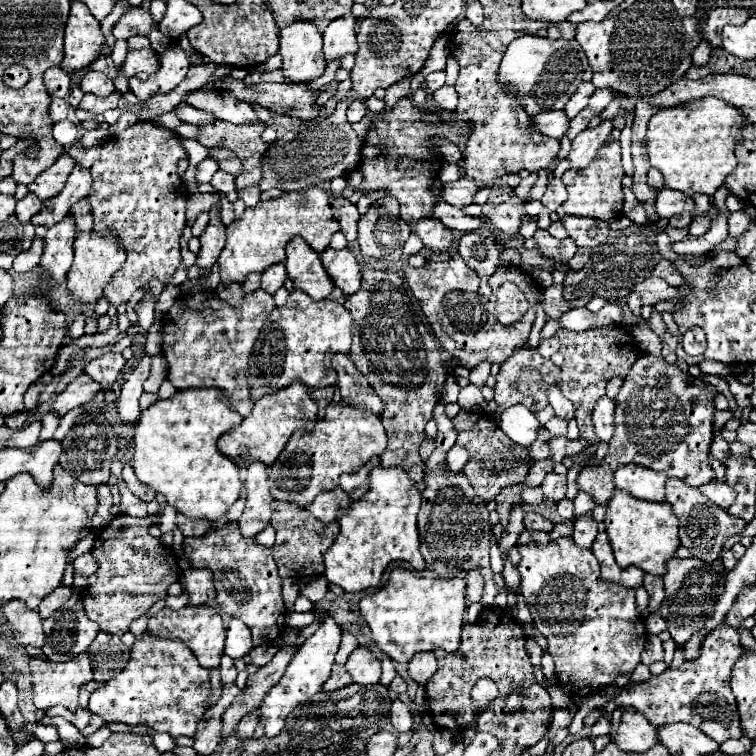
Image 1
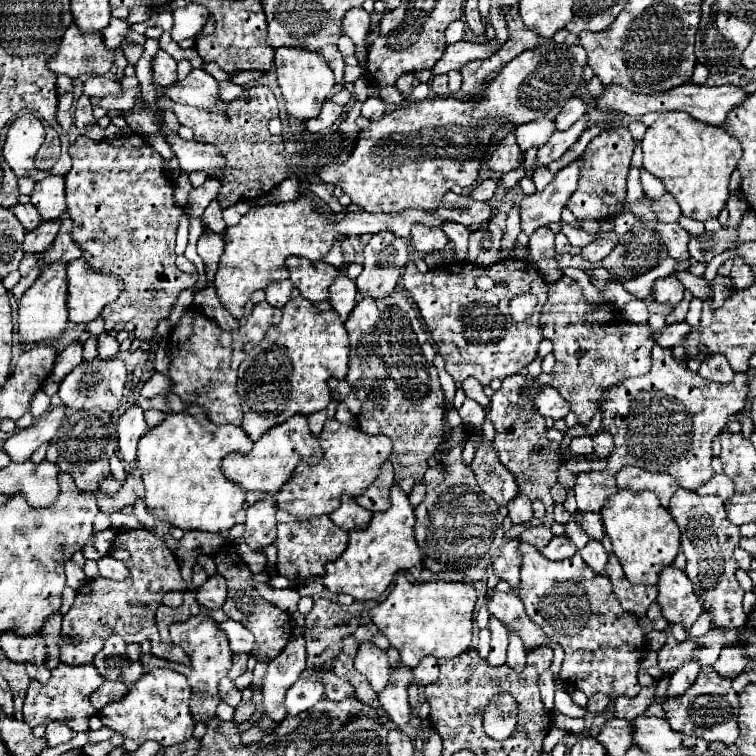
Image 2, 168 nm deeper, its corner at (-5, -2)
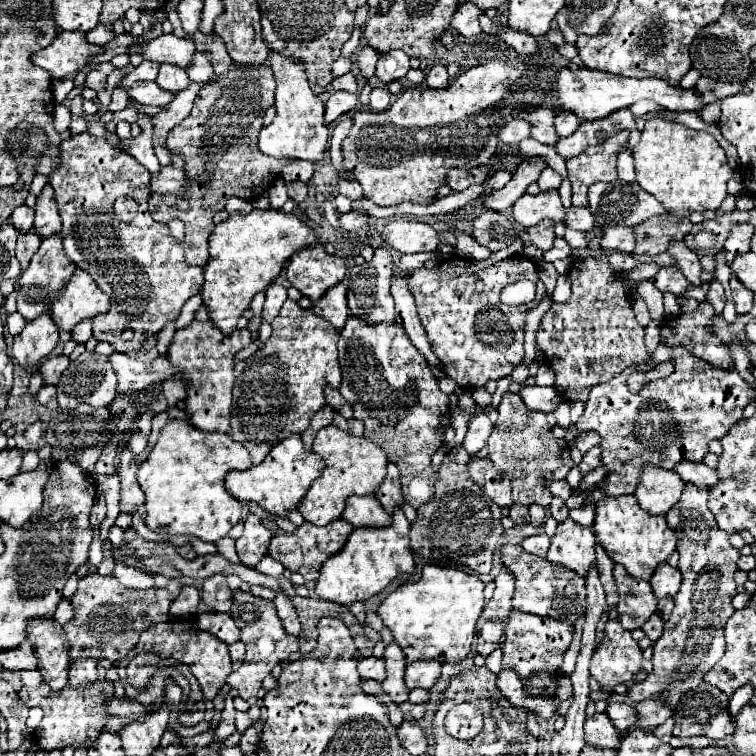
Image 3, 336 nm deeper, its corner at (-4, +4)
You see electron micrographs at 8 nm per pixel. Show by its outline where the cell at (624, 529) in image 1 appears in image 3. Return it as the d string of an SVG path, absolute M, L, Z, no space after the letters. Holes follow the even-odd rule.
M634 495L622 497L602 497L596 503L594 531L598 545L608 553L614 563L626 567L626 571L636 579L650 581L656 565L664 563L676 549L676 535L666 525L664 515L650 515L640 509Z

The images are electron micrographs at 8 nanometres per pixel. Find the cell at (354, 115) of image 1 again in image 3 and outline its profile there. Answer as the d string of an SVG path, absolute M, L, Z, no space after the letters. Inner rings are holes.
M372 89L370 107L372 109L388 109L388 105L390 105L390 91L388 89Z

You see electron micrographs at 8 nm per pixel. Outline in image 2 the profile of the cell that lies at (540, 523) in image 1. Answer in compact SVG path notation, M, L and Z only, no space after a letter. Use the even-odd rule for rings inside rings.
M539 525L539 527L527 527L527 529L521 533L521 541L523 541L523 543L531 543L531 545L535 545L537 549L545 547L545 543L549 543L551 537L553 537L551 529L549 529L549 527L543 527L543 525Z

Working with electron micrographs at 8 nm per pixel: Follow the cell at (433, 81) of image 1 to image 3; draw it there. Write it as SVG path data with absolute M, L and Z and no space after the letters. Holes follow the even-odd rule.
M434 63L426 73L424 85L430 87L430 89L444 89L448 83L450 83L450 77L446 73L446 67L440 65L440 63Z

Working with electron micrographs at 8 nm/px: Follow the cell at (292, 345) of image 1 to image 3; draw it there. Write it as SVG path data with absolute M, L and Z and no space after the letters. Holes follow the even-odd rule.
M288 299L276 321L272 321L272 335L266 347L236 363L228 435L248 449L254 465L264 461L272 445L308 427L314 413L324 407L322 391L326 385L340 387L338 337L328 321L320 321L310 309L300 309L296 301Z

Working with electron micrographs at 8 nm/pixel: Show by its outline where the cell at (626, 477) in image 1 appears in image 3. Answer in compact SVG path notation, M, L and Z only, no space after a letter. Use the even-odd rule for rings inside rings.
M644 469L634 497L650 515L666 515L680 499L684 481L676 471Z

